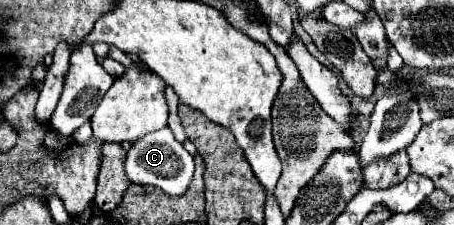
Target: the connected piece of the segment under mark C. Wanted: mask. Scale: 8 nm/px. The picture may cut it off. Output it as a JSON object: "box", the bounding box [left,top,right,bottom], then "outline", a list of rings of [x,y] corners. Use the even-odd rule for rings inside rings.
{"box":[125,127,193,195],"outline":[[[163,127],[155,133],[147,133],[147,137],[139,137],[131,145],[125,157],[125,173],[127,179],[135,185],[155,185],[163,189],[167,195],[183,195],[193,177],[193,157],[183,149],[179,141],[175,141],[169,127]]]}

